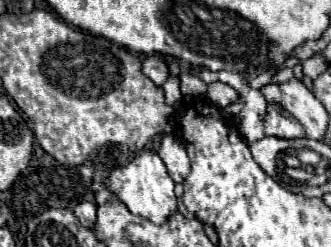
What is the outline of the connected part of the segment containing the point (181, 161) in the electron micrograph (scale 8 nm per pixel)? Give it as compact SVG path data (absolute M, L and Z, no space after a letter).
M164 135L160 143L160 157L168 167L168 175L174 183L184 183L190 173L190 159L184 151L184 143L174 135Z

